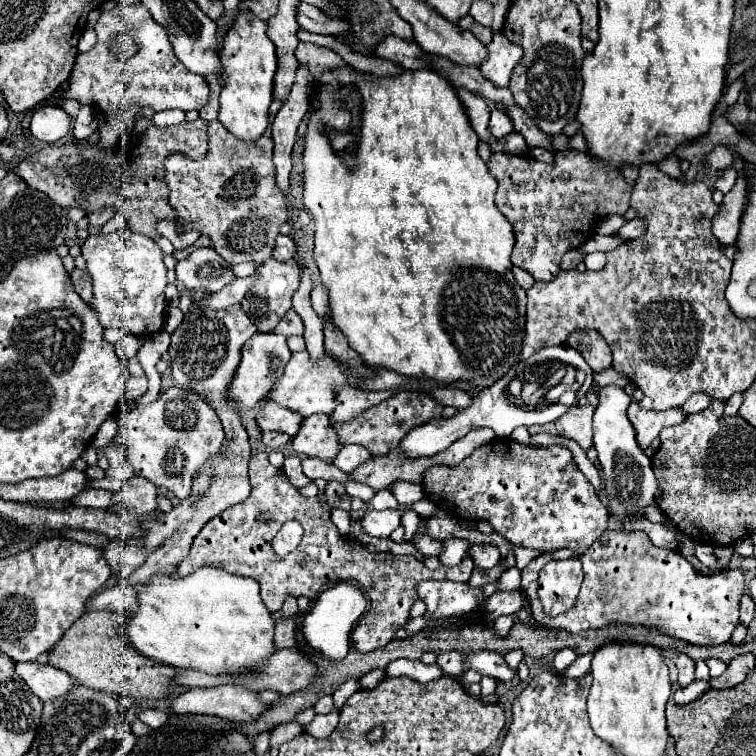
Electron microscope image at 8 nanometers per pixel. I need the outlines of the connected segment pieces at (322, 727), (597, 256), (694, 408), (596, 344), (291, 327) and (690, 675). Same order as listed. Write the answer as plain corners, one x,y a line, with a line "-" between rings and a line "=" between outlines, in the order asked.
333,710
327,716
319,716
317,714
315,720
305,726
305,732
315,736
315,738
327,738
337,728
337,722
339,722
339,712
337,710
=
595,252
587,255
585,258
585,266
589,270
597,270
597,268
603,268
607,262
607,258
604,252
=
693,394
683,406
679,406
685,414
693,414
693,412
701,412
703,408
707,408
713,402
713,398
707,398
707,394
=
575,330
567,338
567,346
575,348
595,372
601,372
611,366
611,350
603,336
599,336
595,330
=
289,310
287,316
281,318
281,324
275,328
277,334
283,334
283,336
293,336
293,334
303,334
303,322
301,318
295,314
295,310
=
681,652
673,654
673,662
675,662
677,670
679,670
679,684
681,686
691,684
695,680
695,662
689,656
681,654

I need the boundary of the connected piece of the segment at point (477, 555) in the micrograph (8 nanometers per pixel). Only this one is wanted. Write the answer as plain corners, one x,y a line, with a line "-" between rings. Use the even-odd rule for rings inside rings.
473,544
469,548
469,556
481,570
489,570
501,560
501,554
493,544

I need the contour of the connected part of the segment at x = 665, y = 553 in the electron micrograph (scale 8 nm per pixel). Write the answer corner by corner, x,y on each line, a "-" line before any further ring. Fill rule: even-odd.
627,530
603,532
599,540
595,540
579,556
585,580
581,584
577,602
559,616
547,616
543,614
543,606
537,596
539,572
549,560
565,560
571,556
575,556
571,550
547,552
545,556
531,560
521,570
521,590
525,590
529,596
533,618
541,626
577,634
615,622
643,624
697,646
715,646
729,642
735,626
739,624
739,600
745,588
741,570
727,568
719,574
703,576
695,572
679,552
653,546
645,532

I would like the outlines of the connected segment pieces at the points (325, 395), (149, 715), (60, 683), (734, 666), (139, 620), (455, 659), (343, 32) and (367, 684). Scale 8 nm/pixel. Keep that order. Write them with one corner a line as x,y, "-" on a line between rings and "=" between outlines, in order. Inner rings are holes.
293,352
291,360
287,362
283,376
271,386
267,398
277,402
283,408
289,408
301,416
311,416
311,414
331,414
331,410
335,408
335,392
333,386
335,384
345,384
347,378
343,374
343,370
339,368
339,364
329,358
325,354
325,358
317,364
311,362
309,354
303,352
=
143,710
143,712
139,714
139,720
152,729
160,728
167,722
168,717
167,712
161,712
161,710
=
15,662
15,672
23,682
31,688
33,694
37,694
41,700
51,700
67,694
75,680
49,664
37,664
37,662
=
743,654
743,656
729,662
723,676
709,680
711,688
733,688
733,686
741,684
753,668
755,668
755,656
753,654
=
205,566
187,578
157,574
139,590
139,612
127,626
133,646
147,658
173,666
193,668
213,676
239,676
249,670
259,670
263,662
277,650
273,644
275,620
259,596
259,584
253,578
229,574
225,570
=
449,651
440,653
437,657
437,662
439,663
441,669
443,670
443,673
446,674
447,676
456,678
465,672
463,654
461,654
460,652
=
299,2
297,6
297,22
303,30
325,34
325,36
341,36
345,38
349,34
349,26
343,20
327,18
319,8
309,6
307,2
=
371,670
369,674
365,674
365,676
359,680
359,684
361,684
361,688
365,688
365,690
373,690
383,678
385,678
385,670

